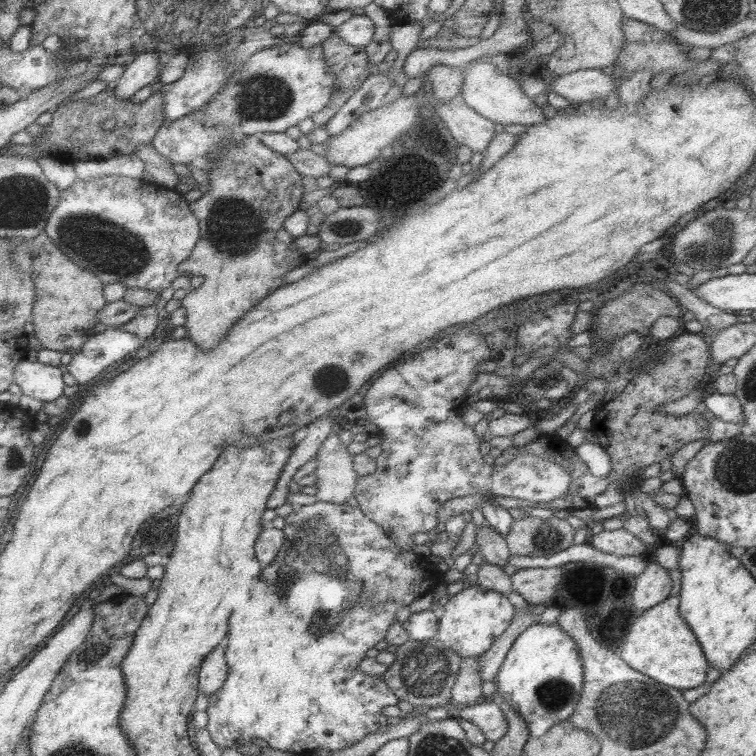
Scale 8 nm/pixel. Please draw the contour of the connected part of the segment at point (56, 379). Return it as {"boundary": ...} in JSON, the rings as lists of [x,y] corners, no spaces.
{"boundary":[[[26,358],[16,364],[13,380],[26,396],[37,398],[43,402],[54,402],[64,395],[64,388],[66,388],[62,374],[62,370],[58,366],[50,366],[40,361],[31,362]]]}

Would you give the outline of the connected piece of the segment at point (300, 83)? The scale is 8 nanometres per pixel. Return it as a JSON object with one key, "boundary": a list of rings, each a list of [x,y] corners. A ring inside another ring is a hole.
{"boundary":[[[288,41],[259,50],[232,71],[206,108],[178,120],[165,119],[152,145],[172,164],[190,165],[194,158],[204,157],[229,134],[250,137],[259,132],[286,132],[330,104],[334,81],[335,76],[326,70],[321,45],[304,48]]]}

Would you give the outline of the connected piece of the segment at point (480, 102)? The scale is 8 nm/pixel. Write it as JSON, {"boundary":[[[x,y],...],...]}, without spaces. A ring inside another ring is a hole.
{"boundary":[[[489,58],[471,60],[456,69],[465,74],[461,91],[466,104],[495,124],[523,124],[529,126],[544,122],[548,119],[542,113],[542,108],[539,108],[533,102],[532,98],[528,98],[528,96],[522,92],[520,84],[518,84],[515,77],[515,72],[506,74],[502,73],[502,71],[498,71],[498,69],[490,63]]]}

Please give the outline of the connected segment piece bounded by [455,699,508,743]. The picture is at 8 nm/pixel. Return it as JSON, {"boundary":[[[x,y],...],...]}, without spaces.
{"boundary":[[[491,699],[461,708],[455,715],[458,719],[474,724],[488,740],[494,743],[508,732],[505,713]]]}

